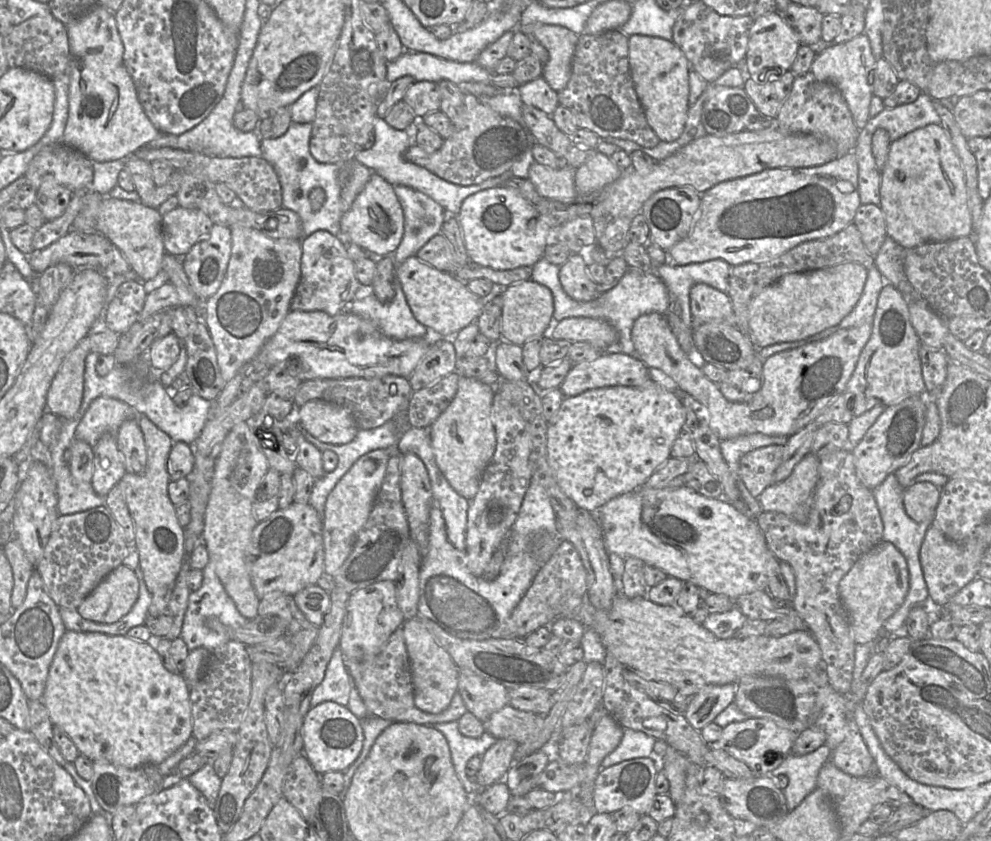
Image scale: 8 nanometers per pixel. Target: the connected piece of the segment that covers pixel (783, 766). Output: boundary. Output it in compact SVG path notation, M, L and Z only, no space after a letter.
M823 744L802 756L789 753L771 772L773 779L779 775L785 775L789 779L788 785L782 790L789 811L795 809L817 787L819 771L828 760L830 749Z

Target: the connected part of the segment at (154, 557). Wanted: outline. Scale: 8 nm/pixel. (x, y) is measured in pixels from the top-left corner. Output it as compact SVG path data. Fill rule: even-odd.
M145 415L139 416L138 423L147 450L146 468L142 474L126 472L118 484L135 524L134 543L139 553L139 567L152 595L164 586L175 584L184 561L184 528L179 524L176 506L168 495L168 457L174 441Z

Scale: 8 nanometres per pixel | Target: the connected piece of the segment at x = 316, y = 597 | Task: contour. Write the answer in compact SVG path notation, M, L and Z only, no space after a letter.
M313 584L297 592L293 598L306 619L319 628L330 608L329 592Z

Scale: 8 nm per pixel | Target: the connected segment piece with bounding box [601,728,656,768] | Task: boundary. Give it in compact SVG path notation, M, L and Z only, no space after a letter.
M625 728L621 742L614 751L603 759L601 767L607 768L626 760L649 757L655 741L654 737L644 732Z

